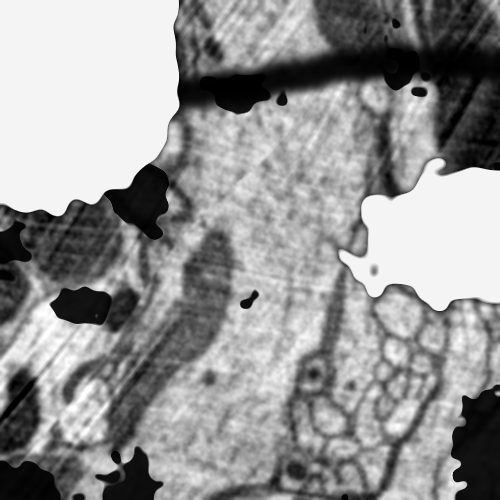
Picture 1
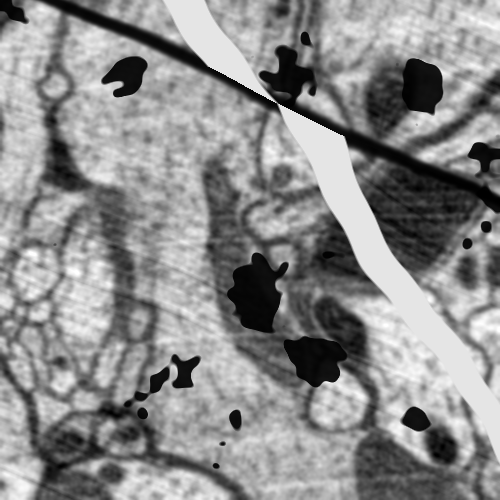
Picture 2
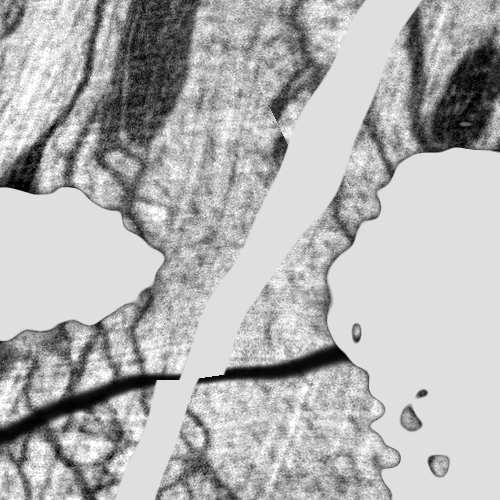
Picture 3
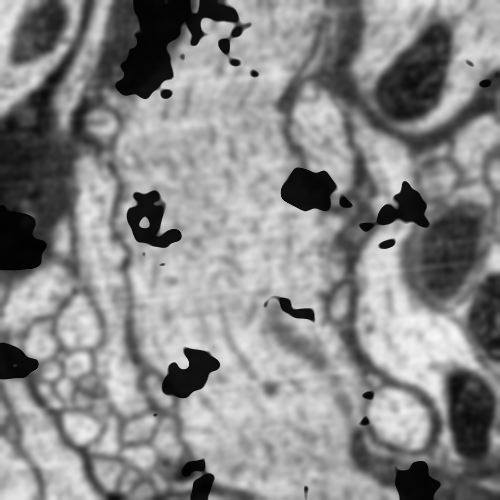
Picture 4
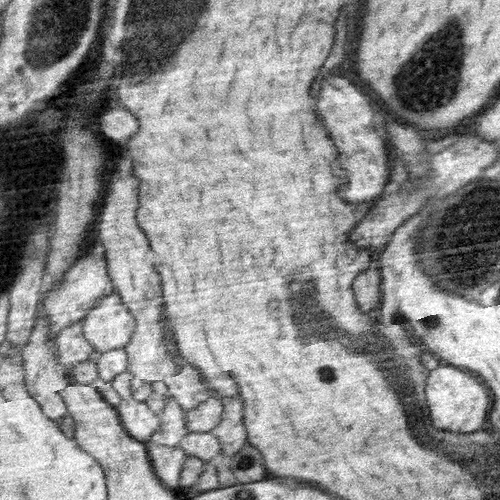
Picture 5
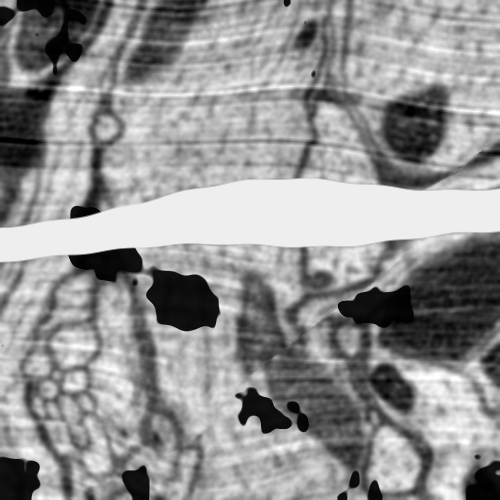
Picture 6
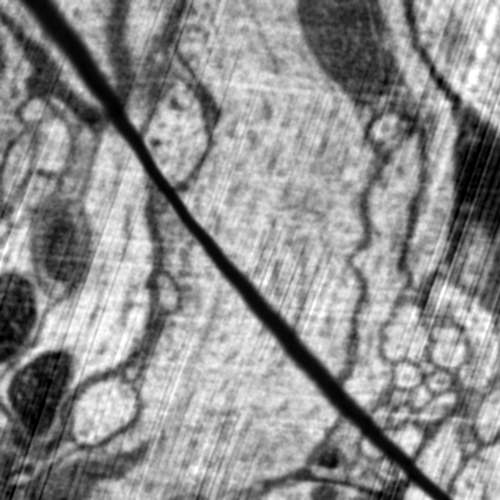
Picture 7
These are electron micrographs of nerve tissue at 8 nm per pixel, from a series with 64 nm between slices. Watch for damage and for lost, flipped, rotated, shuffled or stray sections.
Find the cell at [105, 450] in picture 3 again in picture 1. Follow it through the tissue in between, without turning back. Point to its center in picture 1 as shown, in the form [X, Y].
[400, 420]

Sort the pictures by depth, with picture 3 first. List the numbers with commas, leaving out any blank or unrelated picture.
3, 7, 4, 5, 1, 6, 2

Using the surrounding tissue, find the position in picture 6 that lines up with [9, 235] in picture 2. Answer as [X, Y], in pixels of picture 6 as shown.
[45, 310]

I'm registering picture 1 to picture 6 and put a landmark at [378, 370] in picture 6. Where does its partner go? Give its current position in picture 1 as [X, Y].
[129, 297]

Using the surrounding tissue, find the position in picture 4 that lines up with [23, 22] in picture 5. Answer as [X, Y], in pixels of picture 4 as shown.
[7, 17]

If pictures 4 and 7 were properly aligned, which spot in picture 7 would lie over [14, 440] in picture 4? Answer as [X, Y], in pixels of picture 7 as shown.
[474, 449]

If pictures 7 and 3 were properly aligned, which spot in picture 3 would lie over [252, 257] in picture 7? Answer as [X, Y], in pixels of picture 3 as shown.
[278, 310]

